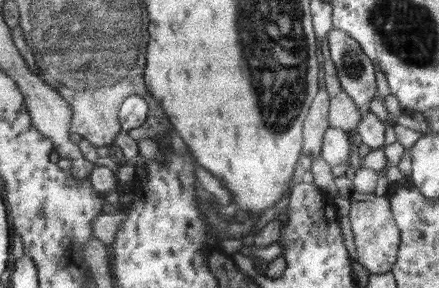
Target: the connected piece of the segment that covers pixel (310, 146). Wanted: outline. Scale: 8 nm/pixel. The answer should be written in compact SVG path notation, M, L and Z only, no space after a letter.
M319 87L302 122L302 147L300 154L310 160L320 156L324 130L328 127L328 96L324 87Z

